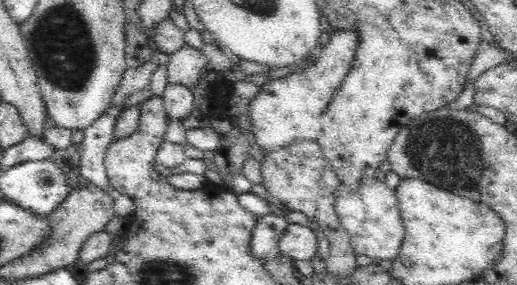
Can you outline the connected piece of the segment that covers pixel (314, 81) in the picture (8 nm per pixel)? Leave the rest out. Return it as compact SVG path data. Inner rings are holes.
M358 30L334 31L313 65L308 67L303 63L293 69L291 75L269 81L261 87L261 91L249 103L246 115L253 126L250 136L255 138L255 143L263 152L272 153L276 148L291 146L304 140L317 142L317 139L322 137L321 117L333 99L335 91L341 87L343 79L349 73L357 49Z

